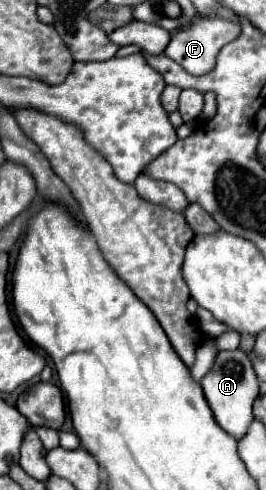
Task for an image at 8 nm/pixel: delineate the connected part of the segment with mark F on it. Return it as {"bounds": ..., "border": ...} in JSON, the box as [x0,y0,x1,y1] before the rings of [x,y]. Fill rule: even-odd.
{"bounds":[164,17,240,77],"border":[[[196,17],[196,23],[192,23],[192,27],[186,27],[186,29],[172,33],[172,41],[168,43],[164,55],[174,59],[190,75],[202,77],[202,75],[208,75],[216,67],[218,51],[226,43],[236,39],[238,35],[240,35],[238,23],[232,23],[232,21],[226,21],[226,19],[200,19],[200,17]]]}

